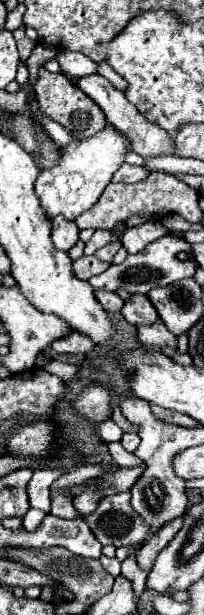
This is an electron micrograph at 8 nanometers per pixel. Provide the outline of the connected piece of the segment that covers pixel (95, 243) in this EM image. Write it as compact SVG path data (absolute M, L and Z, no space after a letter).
M97 229L91 237L91 241L85 245L85 255L93 255L97 249L101 249L103 245L113 241L121 241L121 237L113 235L111 229Z

